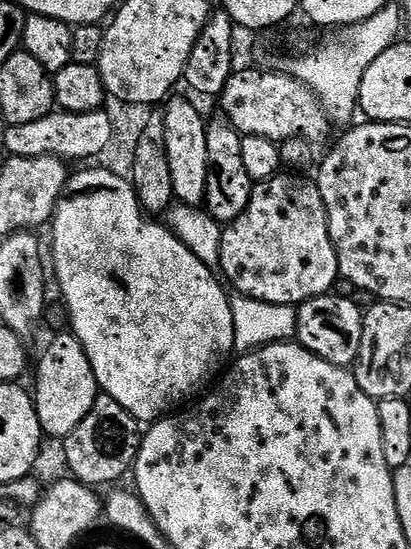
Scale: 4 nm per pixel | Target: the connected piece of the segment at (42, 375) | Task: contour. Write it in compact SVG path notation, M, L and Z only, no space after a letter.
M66 333L57 335L48 344L39 366L39 379L35 382L35 390L33 389L39 423L48 439L66 440L88 418L91 410L95 407L95 401L101 397L99 381L95 378L93 364L89 364L89 356L85 352L85 348L79 343L79 339L75 337L74 333Z

